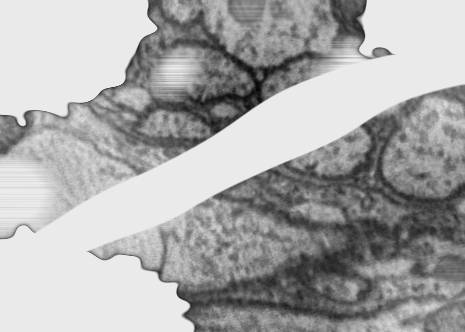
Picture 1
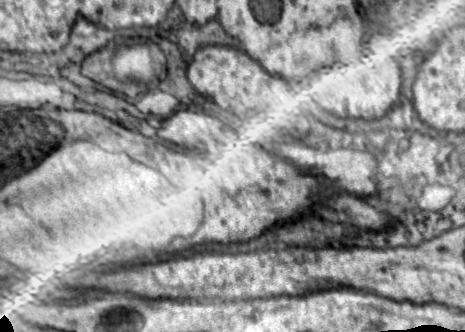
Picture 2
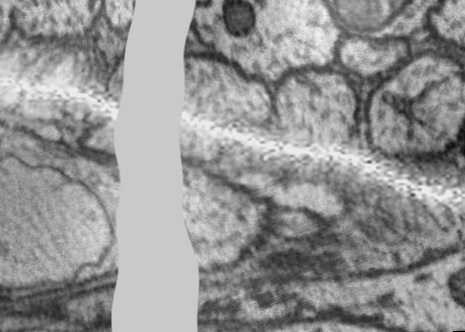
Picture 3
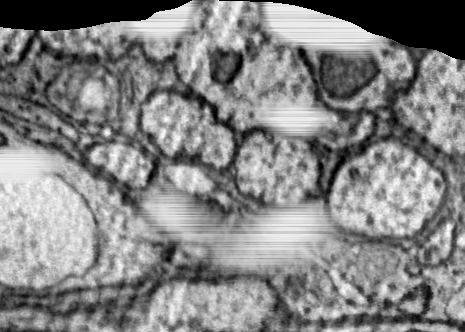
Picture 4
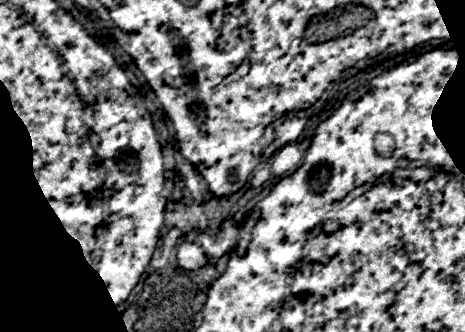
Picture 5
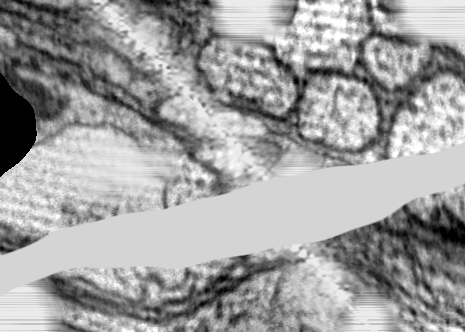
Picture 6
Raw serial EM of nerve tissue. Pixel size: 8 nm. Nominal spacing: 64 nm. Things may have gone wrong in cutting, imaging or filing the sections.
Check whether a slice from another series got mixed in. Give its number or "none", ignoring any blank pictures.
5

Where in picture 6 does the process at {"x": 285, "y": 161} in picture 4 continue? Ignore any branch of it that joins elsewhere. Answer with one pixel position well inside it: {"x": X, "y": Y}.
{"x": 335, "y": 114}

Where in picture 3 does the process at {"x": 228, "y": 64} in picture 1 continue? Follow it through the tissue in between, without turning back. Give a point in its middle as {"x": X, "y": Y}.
{"x": 216, "y": 91}

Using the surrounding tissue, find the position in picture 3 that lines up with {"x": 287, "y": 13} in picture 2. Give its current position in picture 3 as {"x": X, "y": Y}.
{"x": 258, "y": 20}

